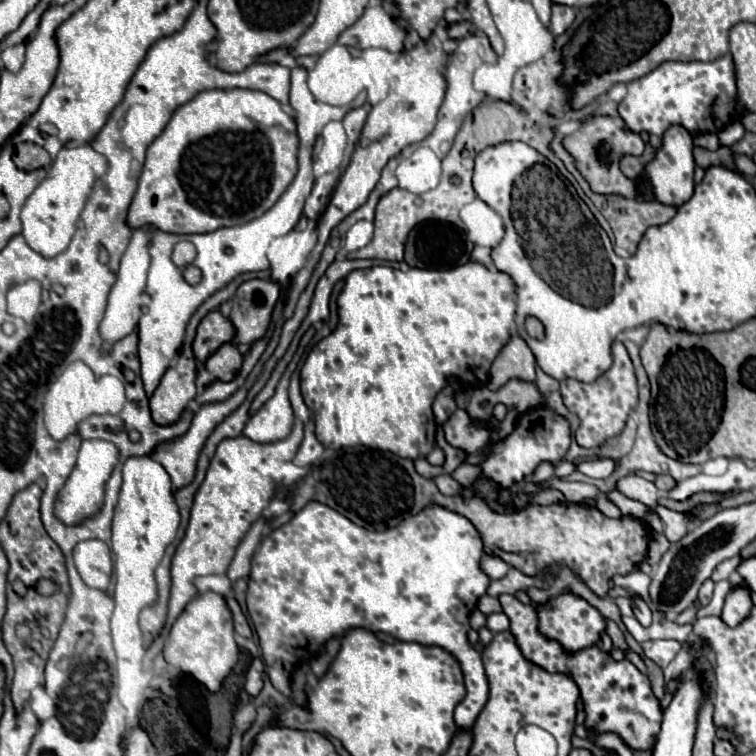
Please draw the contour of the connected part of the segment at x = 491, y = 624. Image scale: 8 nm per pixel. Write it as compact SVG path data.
M490 614L486 620L486 628L494 634L504 632L504 630L508 630L508 618L504 614Z

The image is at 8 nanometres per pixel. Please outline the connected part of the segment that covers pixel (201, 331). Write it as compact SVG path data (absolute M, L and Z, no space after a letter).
M220 310L208 312L198 324L194 354L198 360L206 360L212 352L216 352L222 344L234 340L234 324Z

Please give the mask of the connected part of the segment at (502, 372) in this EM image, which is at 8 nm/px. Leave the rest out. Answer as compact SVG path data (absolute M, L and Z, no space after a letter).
M512 334L508 344L502 348L502 352L496 356L496 360L490 368L488 388L498 390L510 378L522 378L522 380L534 382L534 378L536 378L534 368L536 368L536 360L534 360L534 354L530 352L528 344L518 334Z

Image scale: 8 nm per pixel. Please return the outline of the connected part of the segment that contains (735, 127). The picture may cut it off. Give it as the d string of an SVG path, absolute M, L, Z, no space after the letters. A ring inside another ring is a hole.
M730 122L728 126L724 126L718 132L718 138L720 138L722 146L732 146L734 142L738 142L742 138L742 124L740 122Z

